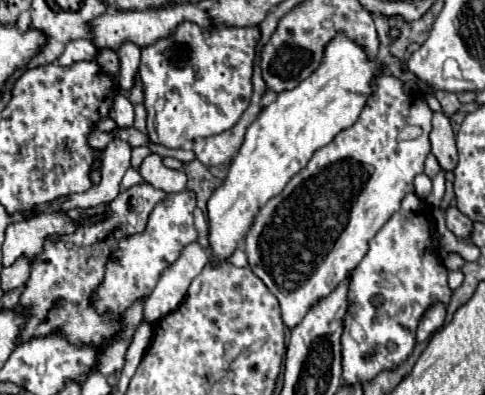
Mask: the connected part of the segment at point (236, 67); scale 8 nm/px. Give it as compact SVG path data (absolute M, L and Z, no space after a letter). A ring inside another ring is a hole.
M182 23L172 37L160 39L154 45L144 47L140 61L140 79L144 85L144 107L148 111L148 139L170 149L180 149L186 141L192 141L196 137L210 137L230 129L242 117L252 97L250 79L258 37L258 29L248 27L226 27L204 33L194 23Z

